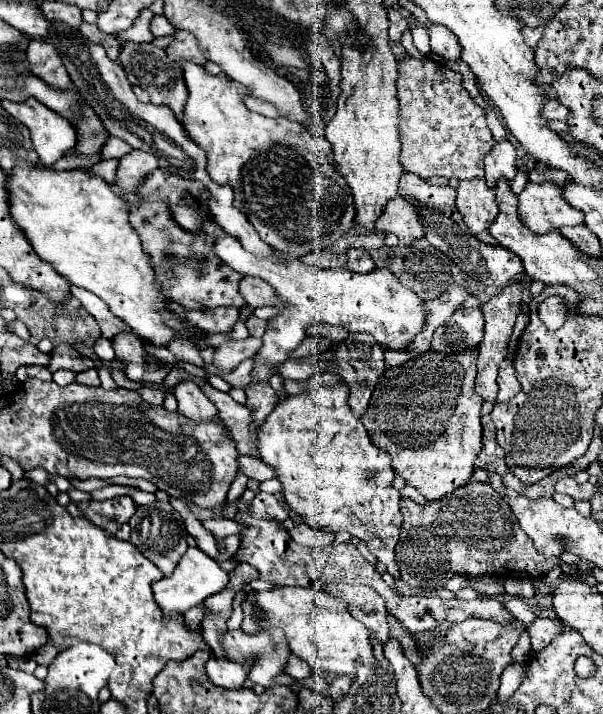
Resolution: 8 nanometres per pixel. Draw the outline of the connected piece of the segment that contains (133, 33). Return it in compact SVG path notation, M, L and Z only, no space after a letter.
M142 9L142 13L138 15L138 19L134 21L134 25L130 29L126 29L126 31L120 33L120 39L134 41L134 43L148 43L148 41L152 41L154 37L152 37L152 33L148 29L152 17L154 17L154 13L150 9Z

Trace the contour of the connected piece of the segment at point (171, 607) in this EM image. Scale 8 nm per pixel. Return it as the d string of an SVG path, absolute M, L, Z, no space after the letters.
M188 547L188 551L180 559L174 573L170 577L164 577L164 579L156 581L152 585L152 591L154 591L154 599L156 599L158 607L168 617L172 613L184 615L192 607L202 605L202 601L206 597L222 591L226 585L228 585L228 573L224 569L220 569L220 565L212 557L208 557L204 551L200 551L198 547Z

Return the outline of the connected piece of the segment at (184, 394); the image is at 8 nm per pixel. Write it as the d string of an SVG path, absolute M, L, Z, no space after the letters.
M184 379L174 387L174 395L178 401L178 413L190 417L194 421L210 421L218 419L218 411L214 403L200 391L200 387L192 379Z

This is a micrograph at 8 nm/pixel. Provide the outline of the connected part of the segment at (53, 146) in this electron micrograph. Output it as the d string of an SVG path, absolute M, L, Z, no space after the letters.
M30 97L24 103L2 101L2 107L30 129L32 145L42 165L48 167L56 163L68 149L76 145L74 127L64 117L42 105L38 99Z

